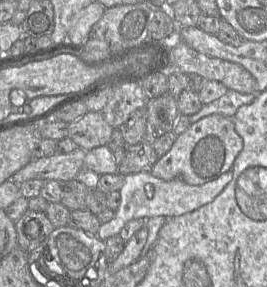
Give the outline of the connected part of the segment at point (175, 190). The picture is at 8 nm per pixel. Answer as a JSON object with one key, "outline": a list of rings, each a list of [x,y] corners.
{"outline":[[[229,170],[218,178],[203,185],[189,185],[180,179],[165,181],[154,177],[150,171],[141,171],[124,176],[124,184],[119,190],[121,202],[114,217],[107,223],[101,224],[96,236],[105,241],[119,234],[123,226],[133,219],[148,219],[155,216],[171,218],[195,211],[212,202],[232,180]]]}

